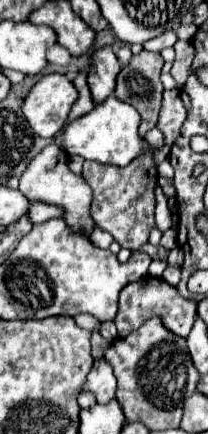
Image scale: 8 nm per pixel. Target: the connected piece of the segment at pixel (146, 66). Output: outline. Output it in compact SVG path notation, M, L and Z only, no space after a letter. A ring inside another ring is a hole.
M141 51L133 55L133 59L119 71L115 97L133 105L141 115L139 135L145 137L149 129L157 125L159 109L161 109L161 95L163 85L159 81L163 67L163 57L159 53Z

